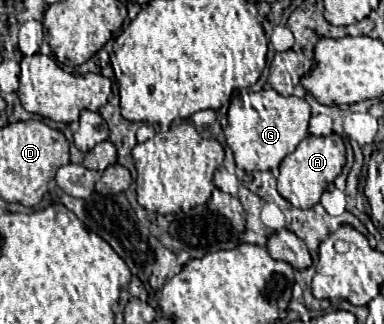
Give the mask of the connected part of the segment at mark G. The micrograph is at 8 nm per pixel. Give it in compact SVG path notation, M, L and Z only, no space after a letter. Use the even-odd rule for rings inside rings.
M249 87L244 89L238 89L238 93L232 98L232 103L228 101L226 104L230 104L230 109L227 112L228 126L224 129L224 135L226 135L226 143L228 147L232 149L234 153L234 159L236 159L236 165L240 169L244 169L246 172L253 171L271 171L275 178L280 174L279 166L280 161L292 153L298 143L308 135L308 119L310 119L310 105L304 101L304 99L298 99L294 95L290 97L282 97L278 95L274 89L264 89L260 92L250 92Z

